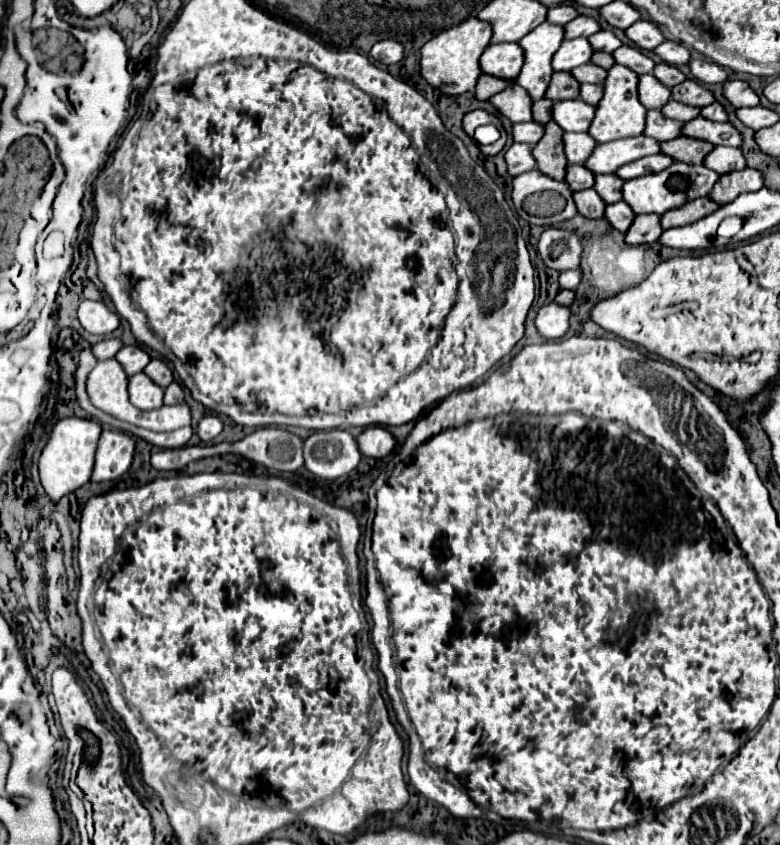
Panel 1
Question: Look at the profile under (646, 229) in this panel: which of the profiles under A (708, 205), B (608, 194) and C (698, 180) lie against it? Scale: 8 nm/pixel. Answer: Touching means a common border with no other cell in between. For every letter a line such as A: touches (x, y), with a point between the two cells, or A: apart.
A: touches (660, 223)
B: apart
C: touches (648, 213)

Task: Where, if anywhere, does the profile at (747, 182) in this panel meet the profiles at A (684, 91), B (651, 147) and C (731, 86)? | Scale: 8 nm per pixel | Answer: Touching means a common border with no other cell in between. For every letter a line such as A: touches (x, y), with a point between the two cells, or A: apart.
A: apart
B: apart
C: apart

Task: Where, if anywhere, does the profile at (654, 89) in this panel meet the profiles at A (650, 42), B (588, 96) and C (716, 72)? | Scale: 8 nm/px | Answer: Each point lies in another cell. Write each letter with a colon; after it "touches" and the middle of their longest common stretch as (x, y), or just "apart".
A: apart
B: apart
C: apart

